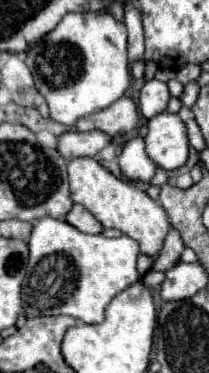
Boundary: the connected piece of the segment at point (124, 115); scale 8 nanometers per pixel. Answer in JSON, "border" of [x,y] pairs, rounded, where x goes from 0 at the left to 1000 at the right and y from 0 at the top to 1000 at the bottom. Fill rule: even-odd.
{"border":[[[579,260],[569,271],[550,271],[550,282],[522,282],[512,292],[483,292],[474,303],[435,303],[378,319],[359,340],[368,351],[474,346],[550,367],[550,362],[636,351],[656,340],[656,324],[665,324],[665,298],[656,298],[646,271]]]}

